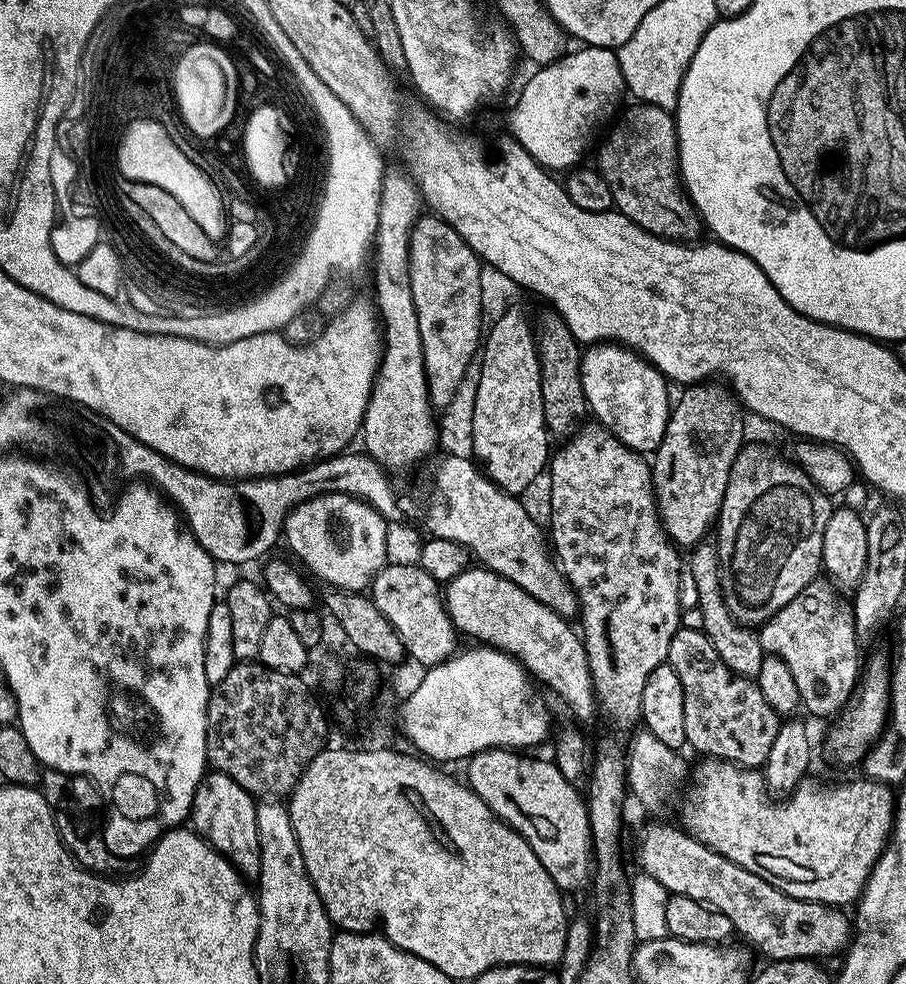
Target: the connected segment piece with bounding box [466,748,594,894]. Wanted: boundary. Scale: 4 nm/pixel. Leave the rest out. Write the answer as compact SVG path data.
M487 748L475 752L467 761L466 783L490 806L500 820L505 820L538 854L538 862L546 866L546 874L561 893L569 894L589 883L594 868L592 831L588 806L575 783L563 777L551 760L539 760L536 754L525 754L510 748Z

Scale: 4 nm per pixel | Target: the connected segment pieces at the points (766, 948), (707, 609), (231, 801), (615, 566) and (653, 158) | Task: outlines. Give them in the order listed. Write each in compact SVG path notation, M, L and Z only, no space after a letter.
M648 824L640 832L640 841L636 844L636 856L640 859L639 871L650 878L658 878L666 891L674 896L694 898L699 904L707 904L709 908L726 914L730 918L735 935L745 936L747 943L753 949L757 948L762 955L768 956L769 961L774 960L806 960L809 958L824 958L843 953L849 947L854 931L853 921L847 911L836 906L815 904L812 900L799 900L758 878L758 874L750 874L742 866L730 862L713 848L707 848L698 842L687 830L670 824Z
M701 542L691 549L692 561L687 561L686 568L692 571L692 584L696 587L696 596L700 599L700 620L702 631L710 638L714 650L718 650L718 658L730 666L737 676L755 678L758 670L762 670L762 662L766 655L759 635L751 627L737 622L726 606L724 591L720 585L720 554L712 542Z
M215 770L205 771L198 786L190 793L190 808L192 804L191 827L199 832L212 847L230 861L245 878L256 878L260 875L260 851L258 850L258 822L256 821L257 801L234 778Z
M588 423L577 428L571 436L567 437L566 442L561 443L564 445L557 452L555 449L550 456L550 473L552 472L550 544L554 549L554 556L559 567L567 576L573 590L576 591L576 599L580 601L578 614L580 618L584 618L582 639L599 707L616 724L639 725L641 723L642 690L646 690L646 678L650 678L650 674L654 674L656 667L667 661L670 642L676 631L682 626L682 620L680 620L680 568L682 572L682 560L680 564L679 556L681 553L678 551L677 545L669 540L660 524L660 511L656 508L656 492L652 488L652 469L649 461L641 453L630 450L625 444L618 442L618 438L614 438L614 434L606 431L601 424Z
M633 103L633 108L624 112L620 121L611 125L612 133L604 145L601 143L598 171L604 176L606 185L613 195L615 211L622 213L630 222L642 226L650 234L663 236L666 240L696 242L701 239L702 221L696 207L689 200L678 171L678 145L676 142L676 121L673 113L650 103Z

